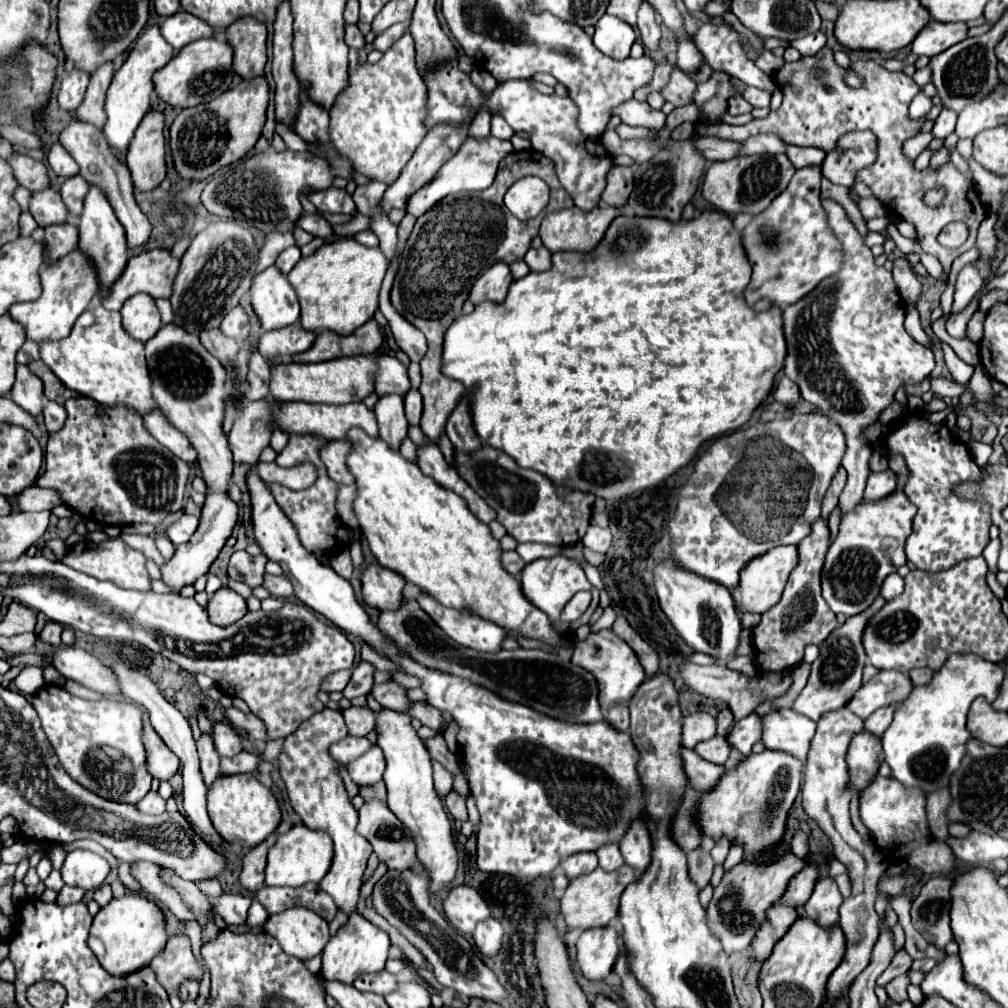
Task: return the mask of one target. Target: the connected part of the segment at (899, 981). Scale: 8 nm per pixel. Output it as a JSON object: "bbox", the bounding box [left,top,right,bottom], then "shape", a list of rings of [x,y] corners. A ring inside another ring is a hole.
{"bbox":[886,974,910,1002],"shape":[[[908,974],[896,976],[892,982],[886,984],[886,992],[888,992],[890,998],[894,998],[894,1002],[902,1002],[902,1000],[908,998],[908,992],[906,992],[908,984],[910,984],[910,976]]]}

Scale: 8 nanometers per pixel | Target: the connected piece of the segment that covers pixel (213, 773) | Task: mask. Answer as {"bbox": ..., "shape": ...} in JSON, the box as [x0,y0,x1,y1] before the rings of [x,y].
{"bbox":[196,734,220,786],"shape":[[[204,734],[196,740],[196,746],[198,746],[198,756],[200,756],[200,770],[202,770],[202,776],[204,776],[204,782],[206,786],[212,786],[212,782],[218,778],[218,762],[220,762],[220,756],[214,748],[214,742],[212,742],[212,736],[210,734]]]}

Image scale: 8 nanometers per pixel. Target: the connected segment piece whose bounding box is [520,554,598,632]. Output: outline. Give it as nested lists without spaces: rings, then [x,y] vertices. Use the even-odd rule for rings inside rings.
[[[558,554],[558,556],[554,556],[554,558],[538,558],[538,560],[530,562],[530,564],[526,564],[524,570],[522,570],[522,574],[520,574],[520,582],[522,582],[522,590],[526,592],[526,598],[528,598],[534,606],[538,606],[542,612],[548,614],[550,621],[554,624],[554,628],[556,628],[558,632],[568,632],[568,630],[572,630],[572,624],[562,622],[562,620],[560,620],[560,614],[564,606],[566,606],[566,602],[568,602],[576,592],[580,592],[580,590],[590,590],[590,592],[592,592],[592,604],[590,604],[590,608],[586,610],[586,614],[580,618],[580,624],[588,624],[590,614],[592,614],[594,608],[598,606],[598,590],[588,582],[588,578],[586,578],[584,570],[580,568],[580,564],[578,564],[576,560],[570,560],[570,558],[562,556],[562,554]]]

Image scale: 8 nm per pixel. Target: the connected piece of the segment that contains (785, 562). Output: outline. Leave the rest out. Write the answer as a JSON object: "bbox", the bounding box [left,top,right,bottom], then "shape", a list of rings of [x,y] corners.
{"bbox":[732,546,796,614],"shape":[[[776,546],[776,548],[768,550],[764,556],[750,560],[740,572],[740,582],[732,588],[732,596],[734,596],[738,612],[740,614],[744,614],[744,612],[764,614],[766,610],[770,610],[780,600],[782,590],[784,590],[794,566],[796,566],[796,546]]]}

